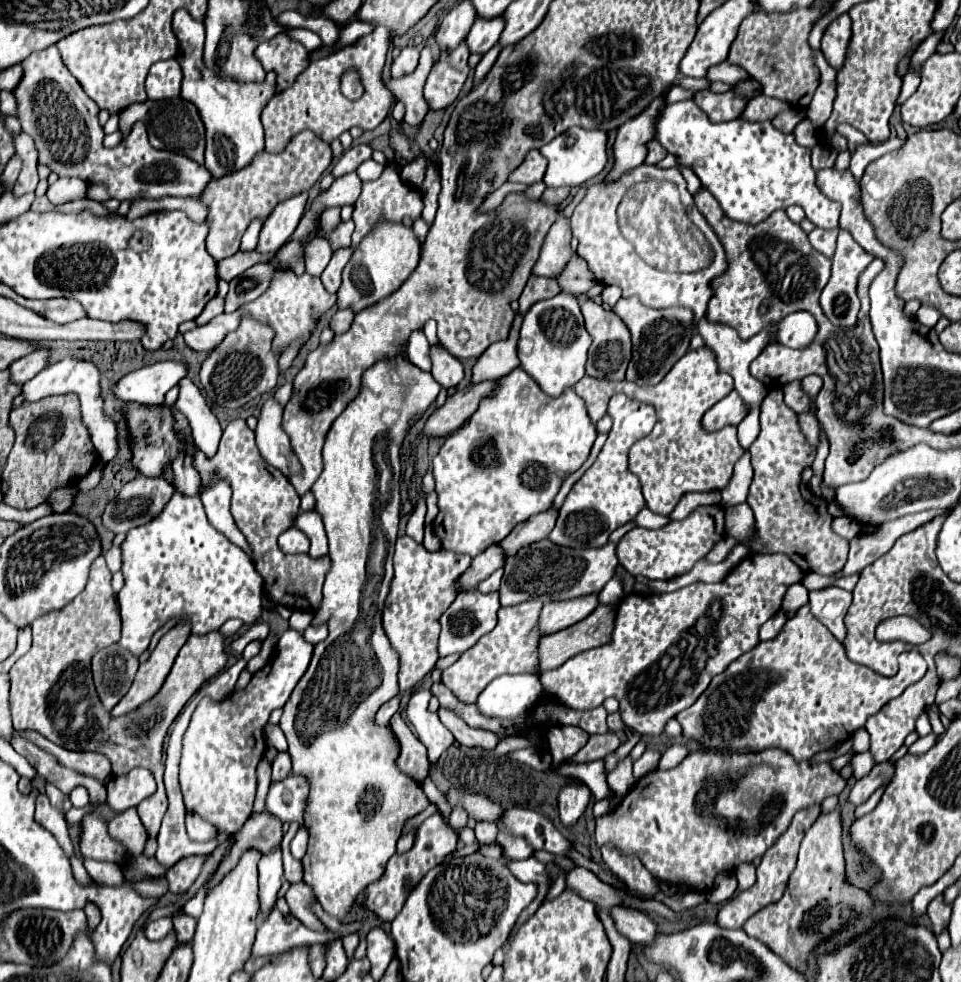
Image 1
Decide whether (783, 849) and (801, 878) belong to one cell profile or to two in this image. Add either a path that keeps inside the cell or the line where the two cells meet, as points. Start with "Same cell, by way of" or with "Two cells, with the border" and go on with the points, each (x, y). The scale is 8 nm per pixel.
Two cells, with the border (759, 913), (765, 906), (778, 902), (783, 897), (789, 878), (798, 860), (801, 842), (807, 830), (811, 828), (814, 821), (822, 814)

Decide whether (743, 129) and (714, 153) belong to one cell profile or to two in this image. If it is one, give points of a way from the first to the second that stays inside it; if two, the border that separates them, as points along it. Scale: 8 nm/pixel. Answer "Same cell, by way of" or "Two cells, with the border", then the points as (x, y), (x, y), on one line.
Same cell, by way of (740, 143), (728, 156)

